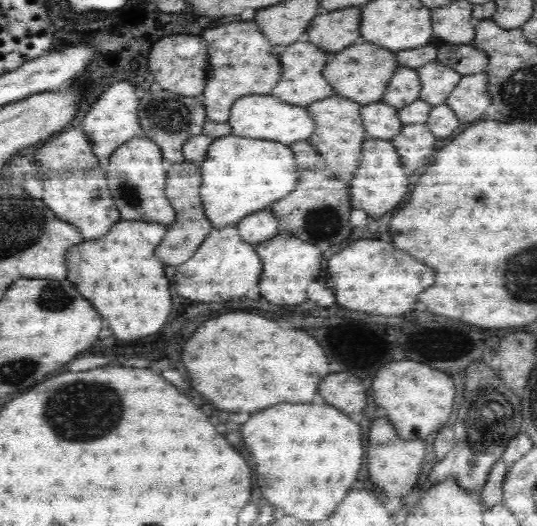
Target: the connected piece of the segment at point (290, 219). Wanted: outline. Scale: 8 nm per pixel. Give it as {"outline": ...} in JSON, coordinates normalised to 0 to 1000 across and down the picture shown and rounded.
{"outline":[[[603,321],[562,323],[553,333],[553,356],[520,382],[501,390],[501,397],[520,418],[523,439],[561,452],[561,458],[581,460],[590,466],[594,458],[613,458],[615,466],[642,462],[654,451],[652,357],[620,331]]]}

